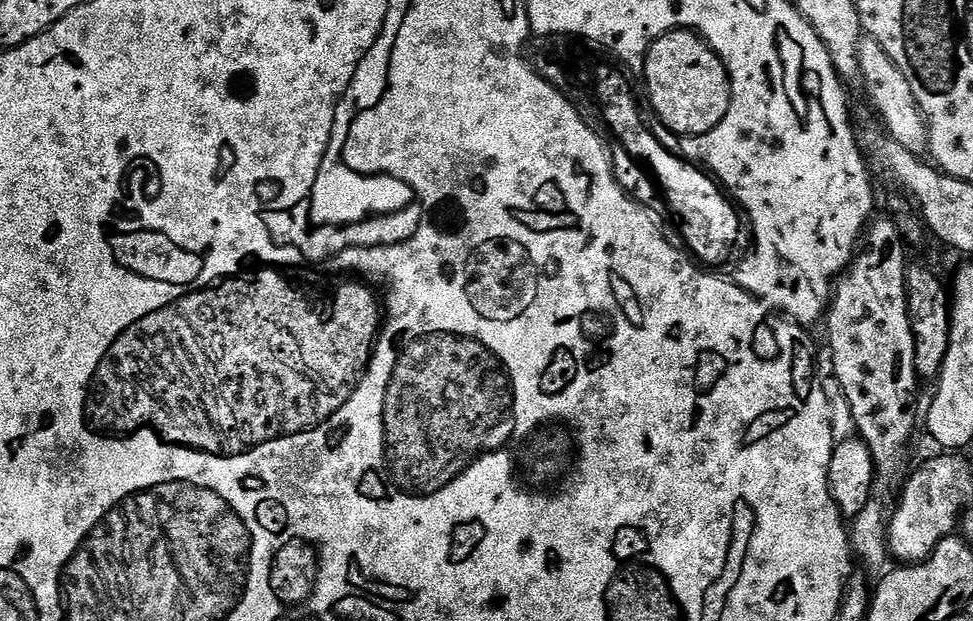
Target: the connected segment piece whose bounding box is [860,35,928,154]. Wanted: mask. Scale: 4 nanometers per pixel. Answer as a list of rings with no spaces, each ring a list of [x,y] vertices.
[[[870,35],[860,41],[860,71],[863,87],[868,87],[868,96],[874,107],[880,111],[884,119],[887,135],[891,136],[898,146],[906,146],[906,150],[917,154],[928,152],[928,121],[916,104],[914,94],[910,90],[910,82],[906,82],[906,74],[894,66],[894,62],[878,46],[878,42]]]

